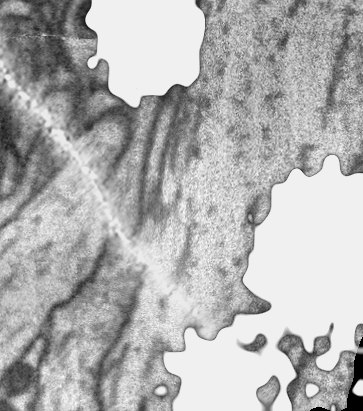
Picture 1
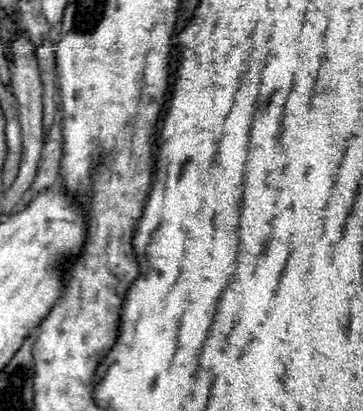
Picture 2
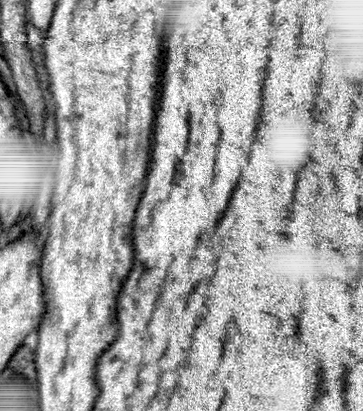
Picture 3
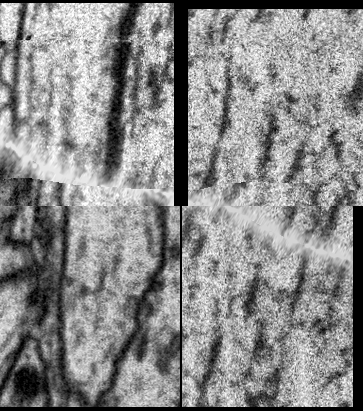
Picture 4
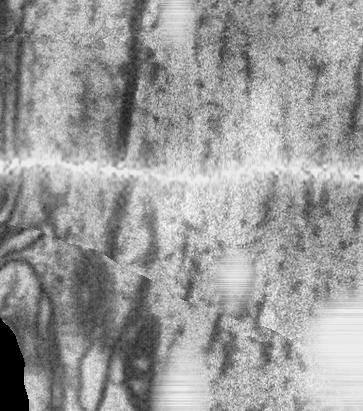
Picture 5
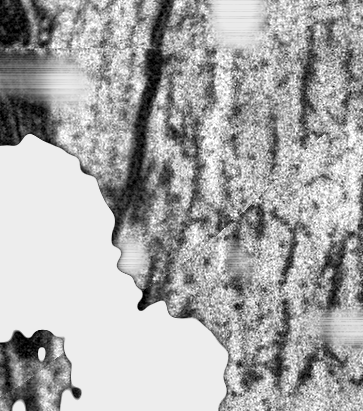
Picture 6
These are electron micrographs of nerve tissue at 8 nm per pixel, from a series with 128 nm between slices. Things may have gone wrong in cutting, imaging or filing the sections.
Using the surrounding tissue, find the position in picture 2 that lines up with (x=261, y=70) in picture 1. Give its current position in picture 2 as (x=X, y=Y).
(x=269, y=86)

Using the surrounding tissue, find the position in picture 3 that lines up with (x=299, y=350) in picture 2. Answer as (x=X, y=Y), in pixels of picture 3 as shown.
(x=298, y=353)

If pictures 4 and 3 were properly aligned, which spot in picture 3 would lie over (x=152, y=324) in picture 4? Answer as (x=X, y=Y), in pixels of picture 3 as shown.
(x=131, y=321)

